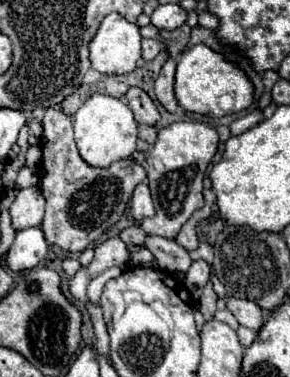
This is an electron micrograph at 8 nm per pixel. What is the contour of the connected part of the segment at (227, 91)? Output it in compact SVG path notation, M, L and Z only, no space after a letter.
M197 44L181 54L175 74L175 96L179 104L195 114L205 114L221 118L238 113L251 106L253 102L253 84L239 64L225 60L221 52L211 50L207 44Z

